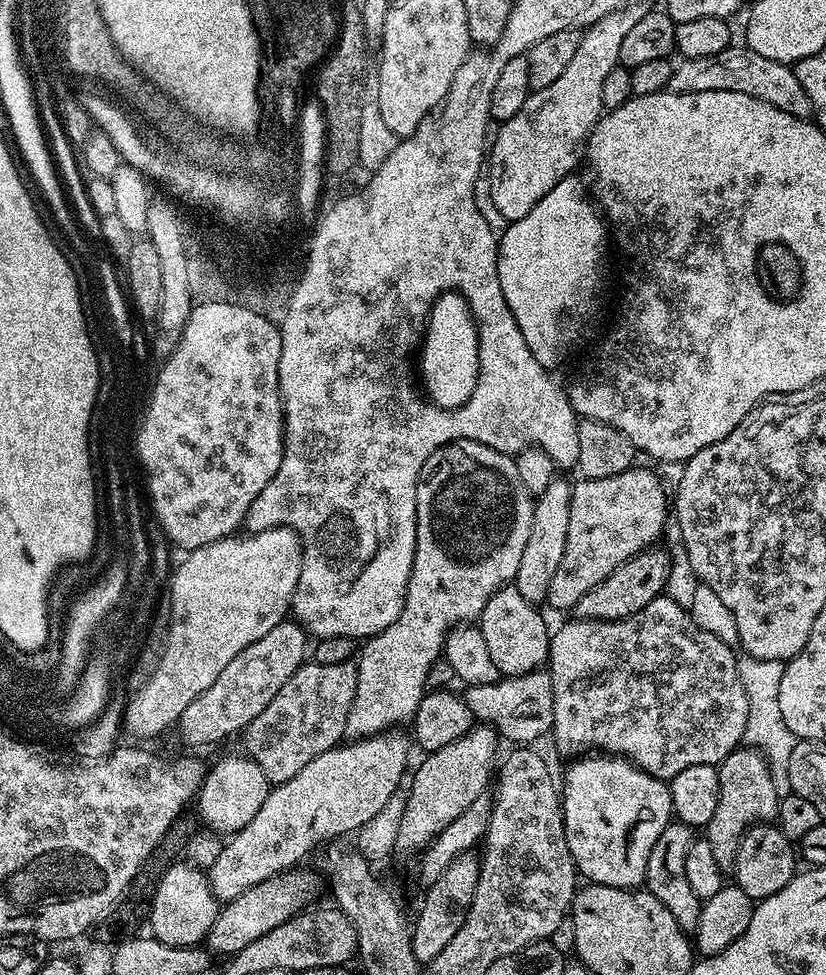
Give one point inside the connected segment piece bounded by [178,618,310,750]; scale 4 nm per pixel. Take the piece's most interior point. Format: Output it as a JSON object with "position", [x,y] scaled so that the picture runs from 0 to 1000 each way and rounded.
{"position":[293,709]}

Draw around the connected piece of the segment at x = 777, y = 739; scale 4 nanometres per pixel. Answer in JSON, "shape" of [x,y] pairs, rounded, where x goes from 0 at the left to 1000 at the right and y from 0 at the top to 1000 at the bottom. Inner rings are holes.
{"shape":[[[901,671],[892,676],[893,691],[898,695],[898,704],[903,708],[903,720],[906,721],[906,735],[903,736],[903,749],[900,762],[904,766],[916,768],[930,776],[932,794],[943,816],[953,816],[959,811],[954,791],[956,790],[956,773],[961,773],[964,754],[952,745],[947,737],[947,727],[942,725],[942,704],[947,699],[950,678],[919,677],[912,673]]]}

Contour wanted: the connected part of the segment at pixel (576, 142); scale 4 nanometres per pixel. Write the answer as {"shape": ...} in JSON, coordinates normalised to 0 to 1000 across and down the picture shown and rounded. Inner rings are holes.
{"shape":[[[762,2],[758,7],[726,18],[724,23],[715,25],[703,34],[700,43],[700,51],[695,54],[695,61],[690,68],[685,68],[685,73],[666,84],[666,88],[650,90],[637,101],[632,113],[622,117],[622,121],[609,124],[605,131],[599,132],[593,144],[593,155],[588,160],[588,188],[592,191],[593,202],[597,203],[599,214],[613,228],[637,224],[666,195],[680,183],[694,179],[697,173],[697,159],[703,159],[708,151],[712,138],[717,135],[718,129],[726,124],[729,116],[732,114],[729,109],[729,80],[738,76],[751,66],[751,48],[758,35],[774,21],[787,10],[786,5]]]}

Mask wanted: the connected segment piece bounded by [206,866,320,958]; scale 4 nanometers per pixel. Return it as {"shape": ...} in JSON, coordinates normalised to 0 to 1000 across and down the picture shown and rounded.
{"shape":[[[360,888],[322,905],[312,905],[312,909],[303,909],[298,917],[288,917],[288,921],[275,924],[268,930],[259,950],[252,956],[249,971],[253,977],[266,983],[275,983],[293,974],[293,970],[303,970],[303,966],[317,962],[332,950],[341,950],[352,939],[360,939],[379,926],[378,918],[387,911],[387,903],[368,888]]]}

